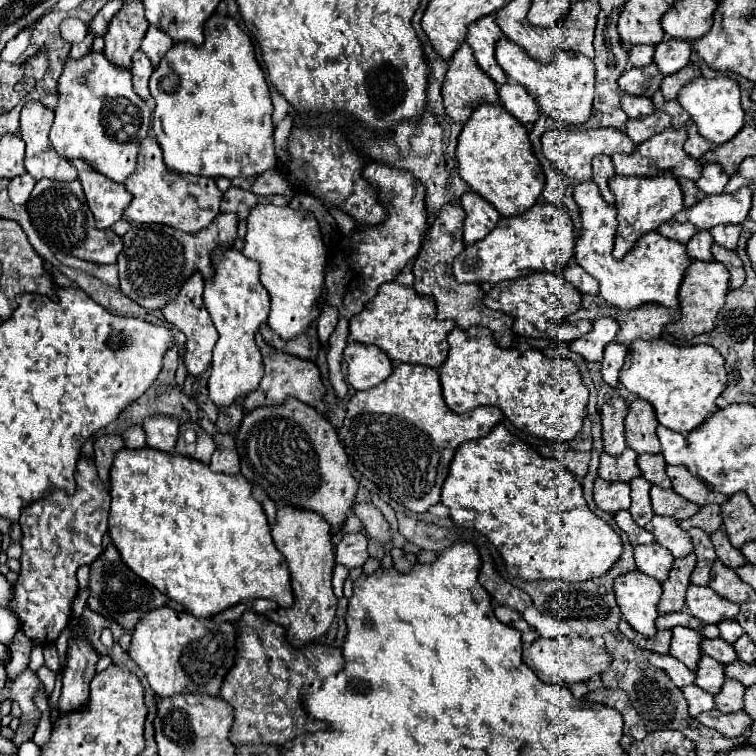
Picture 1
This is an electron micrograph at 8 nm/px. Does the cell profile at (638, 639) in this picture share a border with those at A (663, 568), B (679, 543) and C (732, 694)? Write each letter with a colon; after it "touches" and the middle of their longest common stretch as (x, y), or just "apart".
A: apart
B: apart
C: apart

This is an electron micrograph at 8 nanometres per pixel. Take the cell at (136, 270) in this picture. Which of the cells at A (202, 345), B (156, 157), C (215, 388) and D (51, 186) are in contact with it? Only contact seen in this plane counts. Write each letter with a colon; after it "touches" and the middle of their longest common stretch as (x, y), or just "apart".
A: touches (185, 283)
B: touches (178, 228)
C: touches (213, 261)
D: touches (121, 250)

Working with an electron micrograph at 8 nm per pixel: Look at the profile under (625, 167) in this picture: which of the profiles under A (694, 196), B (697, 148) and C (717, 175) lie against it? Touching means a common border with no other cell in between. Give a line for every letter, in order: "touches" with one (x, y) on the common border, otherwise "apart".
A: touches (687, 178)
B: touches (684, 148)
C: touches (701, 172)

